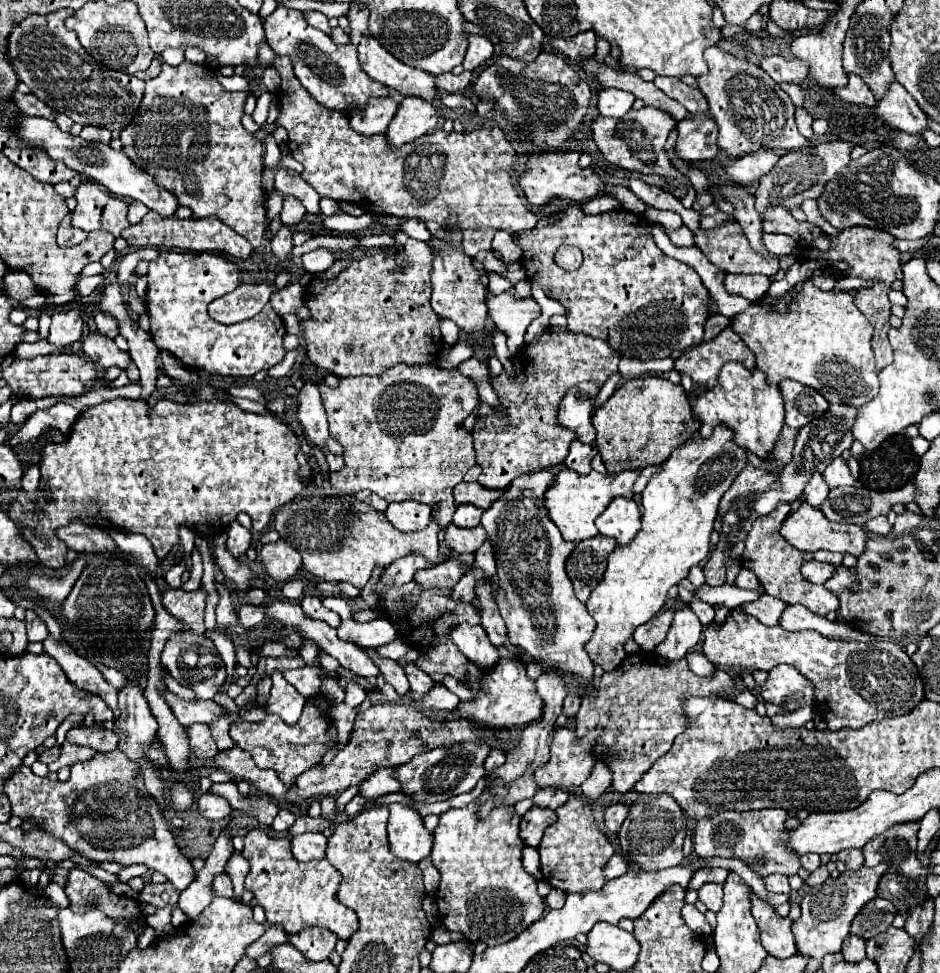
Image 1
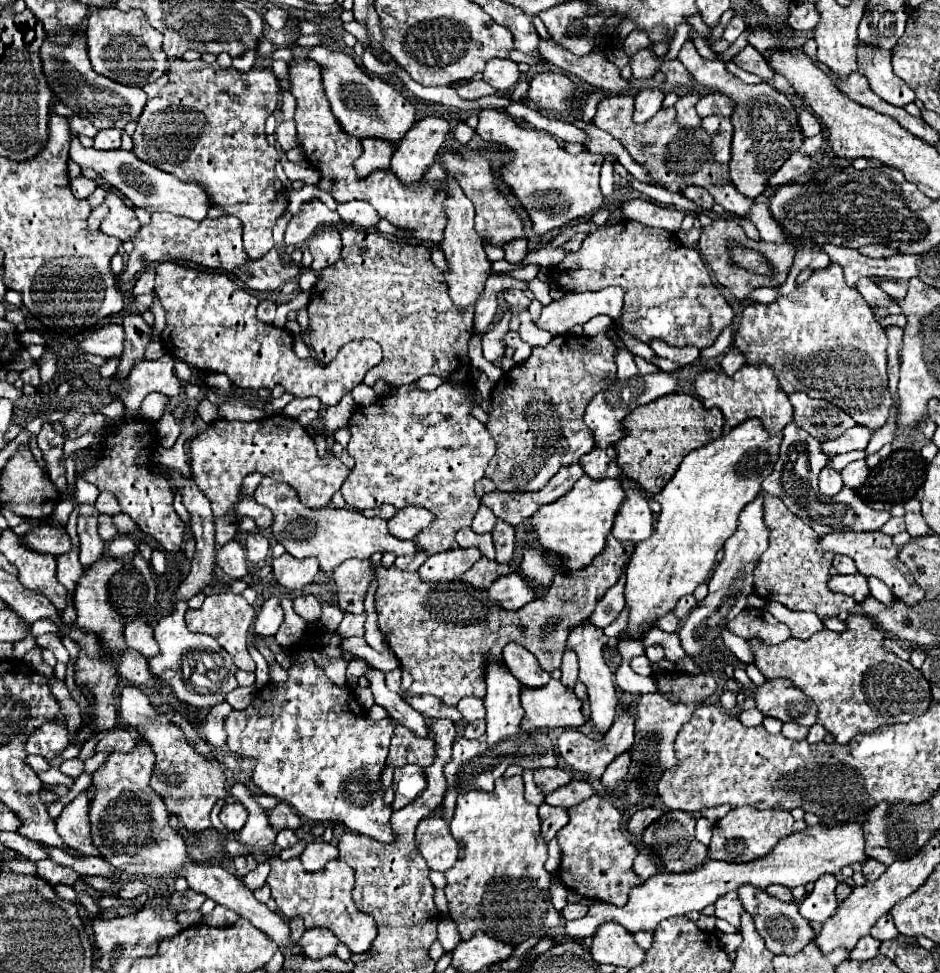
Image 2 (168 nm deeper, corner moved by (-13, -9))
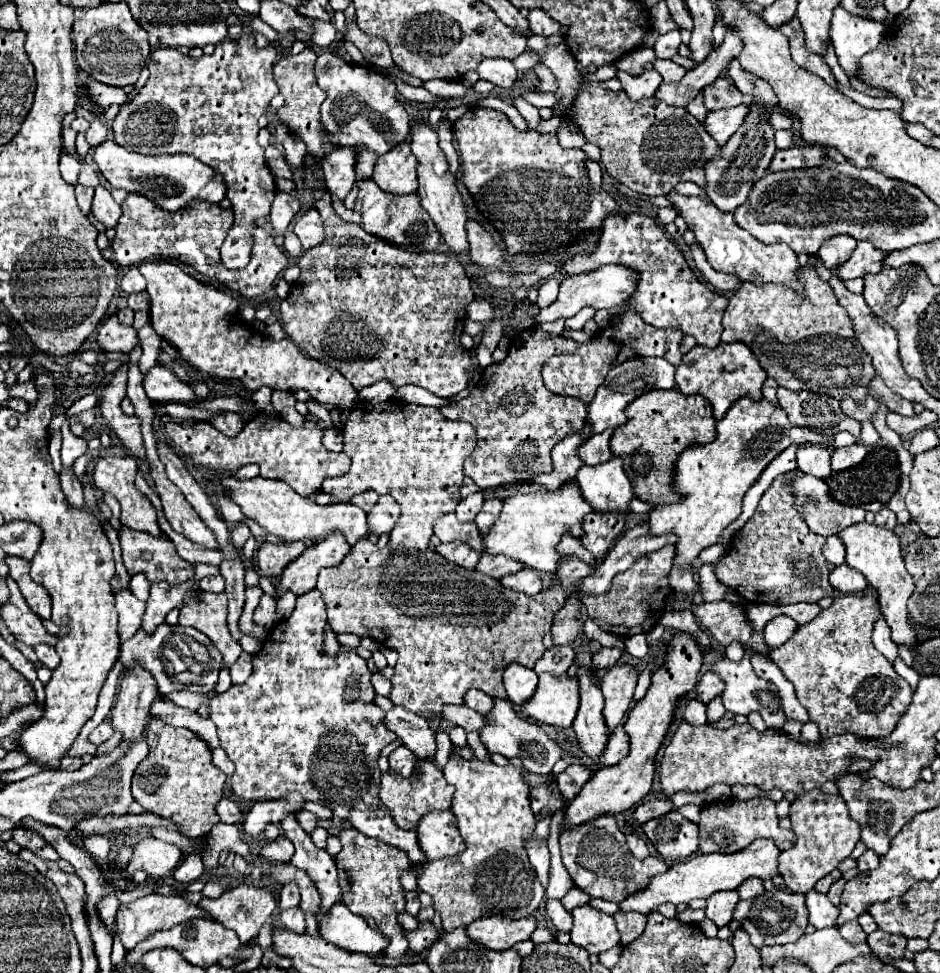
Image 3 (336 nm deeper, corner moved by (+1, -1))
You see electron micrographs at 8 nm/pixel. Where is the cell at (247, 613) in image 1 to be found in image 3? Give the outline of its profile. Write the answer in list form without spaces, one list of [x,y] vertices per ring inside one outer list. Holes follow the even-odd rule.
[[[262,595],[258,607],[254,609],[254,623],[270,629],[276,623],[276,599],[270,595]]]

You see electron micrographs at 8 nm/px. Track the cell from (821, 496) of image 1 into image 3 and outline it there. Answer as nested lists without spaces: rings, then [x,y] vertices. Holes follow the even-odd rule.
[[[800,447],[798,451],[798,467],[800,471],[814,475],[818,479],[828,479],[832,475],[830,469],[830,449],[822,447]]]

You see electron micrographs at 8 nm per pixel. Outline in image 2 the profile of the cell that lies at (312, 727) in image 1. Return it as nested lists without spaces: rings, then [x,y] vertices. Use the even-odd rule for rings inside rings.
[[[308,631],[306,639],[290,649],[290,669],[284,683],[266,683],[242,711],[232,711],[226,719],[228,743],[226,747],[240,757],[254,757],[256,765],[252,771],[254,787],[264,793],[278,797],[288,803],[300,817],[312,821],[334,821],[344,823],[348,829],[378,839],[380,843],[394,843],[394,831],[390,827],[392,807],[384,803],[382,769],[386,765],[394,723],[390,717],[370,721],[366,709],[356,701],[350,689],[334,685],[324,669],[312,659],[312,649],[318,645],[318,631]],[[268,713],[278,713],[268,723]],[[334,725],[334,729],[332,729]],[[270,777],[270,779],[268,779]],[[334,777],[334,779],[332,779]]]

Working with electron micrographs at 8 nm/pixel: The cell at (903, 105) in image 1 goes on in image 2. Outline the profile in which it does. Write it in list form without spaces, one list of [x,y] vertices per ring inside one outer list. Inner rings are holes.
[[[858,41],[858,65],[868,79],[870,89],[890,105],[904,107],[916,99],[914,91],[894,75],[890,51],[882,51]]]

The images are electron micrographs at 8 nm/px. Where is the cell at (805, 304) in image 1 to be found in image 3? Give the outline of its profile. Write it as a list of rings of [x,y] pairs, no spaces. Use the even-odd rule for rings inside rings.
[[[810,257],[808,265],[800,267],[798,279],[800,283],[804,283],[802,295],[792,291],[792,287],[776,283],[766,283],[760,287],[752,283],[742,283],[742,287],[730,297],[730,303],[724,311],[722,319],[724,331],[720,337],[722,343],[730,341],[746,343],[758,357],[760,365],[766,369],[768,377],[776,379],[778,385],[784,385],[786,389],[820,391],[832,395],[838,401],[850,397],[856,403],[862,403],[868,397],[868,385],[874,377],[874,367],[868,353],[860,347],[860,343],[856,343],[852,319],[848,319],[848,313],[844,311],[844,307],[840,307],[836,295],[832,295],[832,287],[828,287],[828,281],[820,279],[816,271],[816,257]]]

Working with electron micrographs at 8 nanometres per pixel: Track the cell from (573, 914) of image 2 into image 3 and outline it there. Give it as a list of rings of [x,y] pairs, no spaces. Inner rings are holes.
[[[572,887],[564,897],[562,897],[562,905],[568,909],[568,911],[574,911],[576,907],[580,905],[586,905],[590,901],[590,895],[580,891],[578,887]]]

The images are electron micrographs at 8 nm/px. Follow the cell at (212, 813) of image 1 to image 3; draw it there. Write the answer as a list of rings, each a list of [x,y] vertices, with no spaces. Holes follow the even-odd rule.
[[[224,797],[224,799],[218,801],[216,813],[218,813],[218,817],[220,817],[222,823],[238,823],[238,821],[242,819],[242,809],[240,809],[240,805],[238,805],[236,801],[228,799],[228,797]]]

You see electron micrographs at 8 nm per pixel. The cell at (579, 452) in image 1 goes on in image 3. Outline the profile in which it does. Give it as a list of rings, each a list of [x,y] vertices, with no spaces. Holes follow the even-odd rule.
[[[604,431],[600,435],[590,435],[578,449],[578,457],[586,463],[586,465],[600,465],[608,459],[612,459],[612,451],[610,451],[610,435],[612,431]]]

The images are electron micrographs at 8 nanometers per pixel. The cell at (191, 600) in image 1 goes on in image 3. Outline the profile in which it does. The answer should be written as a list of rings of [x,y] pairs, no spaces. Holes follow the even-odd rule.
[[[202,589],[188,591],[180,609],[180,625],[202,631],[222,653],[224,665],[230,667],[242,653],[238,641],[228,631],[228,597],[226,593],[210,593]]]

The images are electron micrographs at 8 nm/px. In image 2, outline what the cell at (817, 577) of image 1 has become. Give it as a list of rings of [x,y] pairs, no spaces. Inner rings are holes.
[[[860,573],[854,575],[834,575],[830,579],[830,589],[836,593],[844,593],[856,599],[856,603],[862,603],[862,599],[866,599],[866,595],[870,595],[870,587],[868,587],[868,579]]]

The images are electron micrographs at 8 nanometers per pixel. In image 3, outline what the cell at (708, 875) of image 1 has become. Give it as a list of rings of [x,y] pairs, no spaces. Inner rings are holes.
[[[774,891],[774,893],[758,895],[756,899],[750,899],[750,901],[738,901],[734,919],[750,935],[750,941],[754,943],[754,947],[786,945],[786,943],[794,943],[804,933],[808,925],[808,911],[804,907],[804,895]]]

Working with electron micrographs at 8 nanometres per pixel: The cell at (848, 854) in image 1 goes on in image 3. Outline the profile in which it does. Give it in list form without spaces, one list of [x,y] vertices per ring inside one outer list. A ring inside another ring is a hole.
[[[868,849],[868,851],[864,851],[864,853],[858,857],[856,863],[858,863],[858,869],[860,869],[860,871],[870,871],[870,869],[876,869],[876,867],[878,867],[878,859],[880,859],[880,857],[878,857],[874,851]]]

